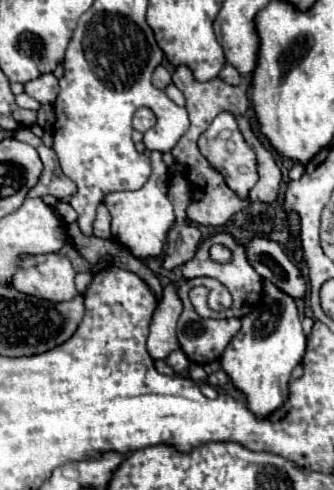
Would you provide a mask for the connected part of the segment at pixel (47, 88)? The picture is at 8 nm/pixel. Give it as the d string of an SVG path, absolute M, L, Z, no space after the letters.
M52 73L40 75L38 79L28 81L24 85L24 91L40 103L54 103L54 99L58 97L58 79Z

